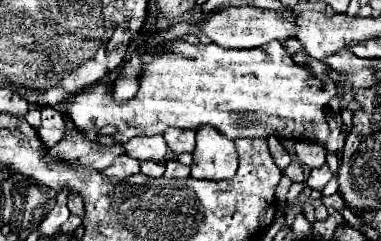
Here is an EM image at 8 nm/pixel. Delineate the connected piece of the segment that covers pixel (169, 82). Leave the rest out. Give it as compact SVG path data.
M185 41L169 43L165 55L149 59L149 55L141 57L143 61L143 75L141 75L141 87L137 95L127 103L115 103L111 99L111 89L99 85L85 89L67 103L59 105L57 109L65 109L71 121L77 125L77 129L87 131L89 137L93 137L101 127L115 125L117 133L113 137L101 137L101 143L113 141L113 143L127 143L133 137L139 135L161 135L167 127L179 127L179 129L193 129L197 131L201 125L211 125L219 133L223 133L227 139L237 137L249 137L253 135L253 125L263 125L269 133L279 137L281 141L305 139L307 137L307 125L315 125L321 119L327 119L327 107L331 97L337 97L343 107L349 107L349 111L359 111L359 101L351 99L345 103L343 99L343 85L353 85L347 75L339 73L341 85L335 85L329 77L331 69L327 69L321 75L309 73L303 65L296 64L291 55L288 55L279 41L271 41L267 47L255 47L255 49L225 49L217 43L209 45L189 45Z

